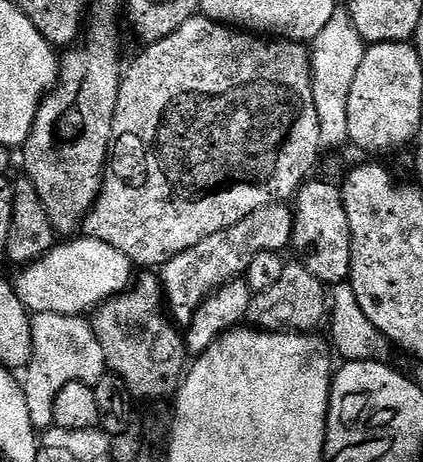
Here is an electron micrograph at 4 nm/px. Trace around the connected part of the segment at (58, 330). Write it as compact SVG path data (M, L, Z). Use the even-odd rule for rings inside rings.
M35 313L31 323L32 343L34 344L34 354L29 365L24 370L24 380L21 382L24 395L28 399L28 419L32 419L35 430L45 431L54 425L52 407L56 403L56 395L68 383L84 383L94 386L100 378L107 376L106 356L104 347L100 339L96 339L93 324L82 317L69 317L68 315L56 315L55 313Z

